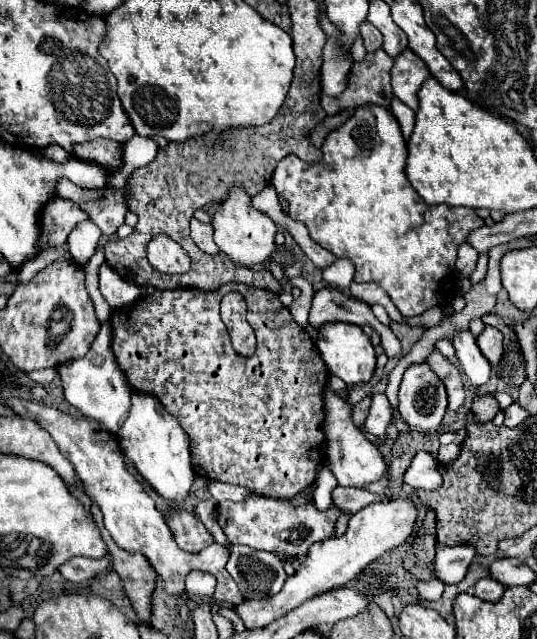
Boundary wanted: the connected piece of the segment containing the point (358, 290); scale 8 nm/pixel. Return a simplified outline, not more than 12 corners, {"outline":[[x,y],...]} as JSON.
{"outline":[[352,283],[352,297],[380,303],[394,323],[408,325],[378,283]]}

